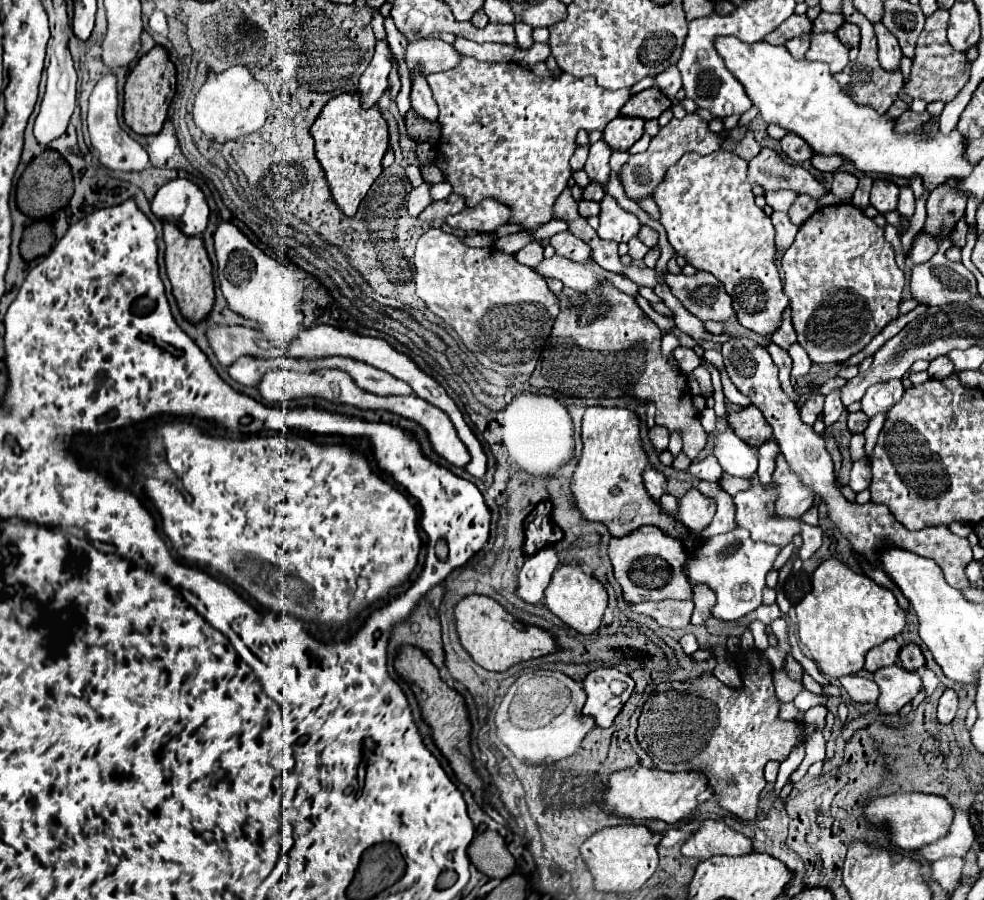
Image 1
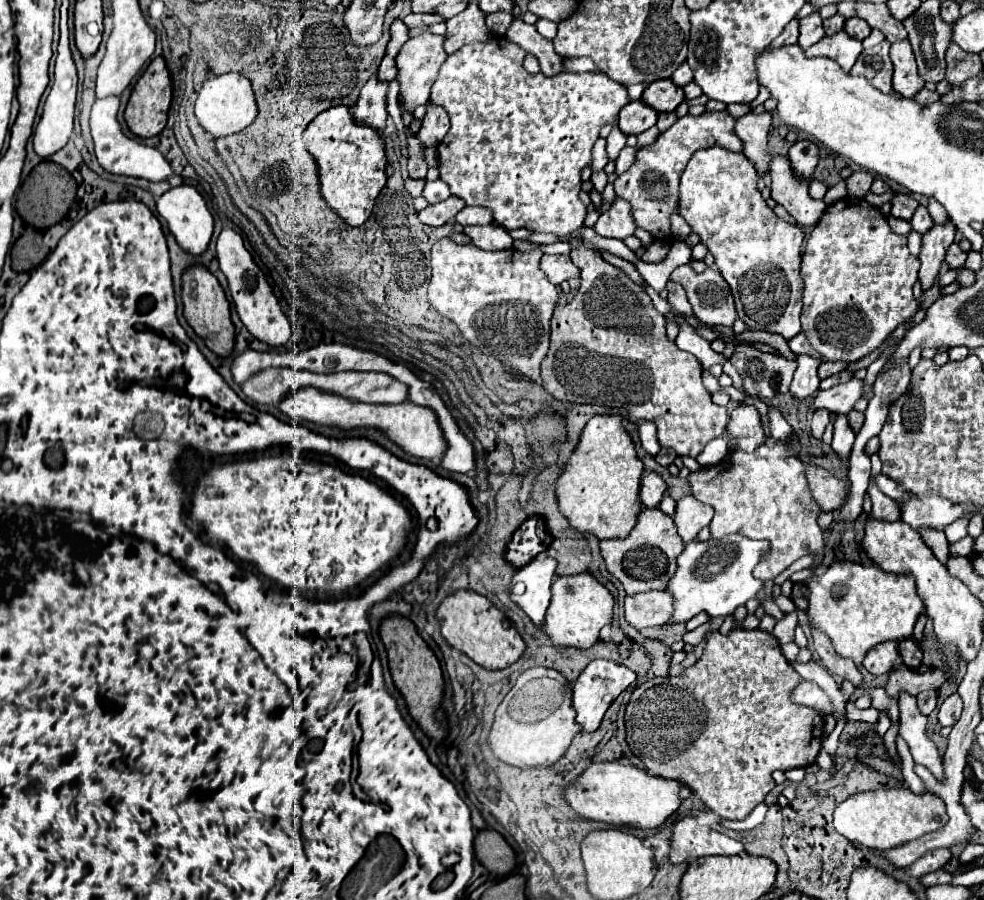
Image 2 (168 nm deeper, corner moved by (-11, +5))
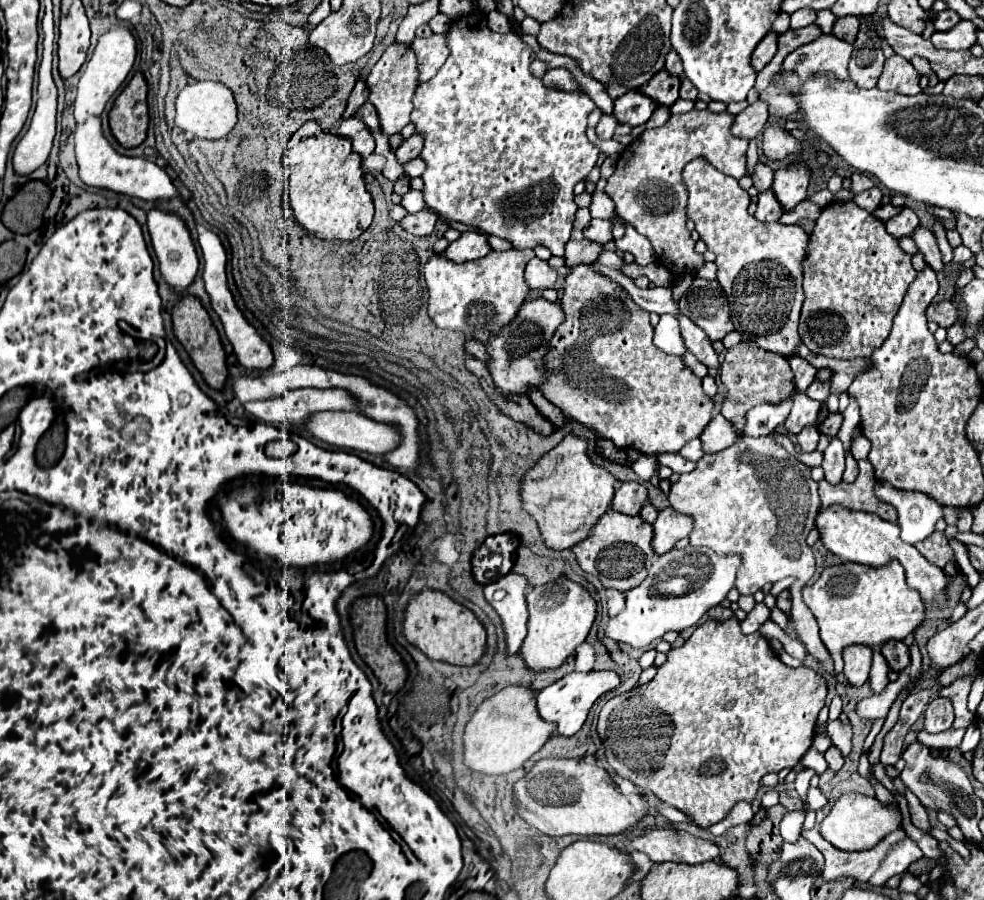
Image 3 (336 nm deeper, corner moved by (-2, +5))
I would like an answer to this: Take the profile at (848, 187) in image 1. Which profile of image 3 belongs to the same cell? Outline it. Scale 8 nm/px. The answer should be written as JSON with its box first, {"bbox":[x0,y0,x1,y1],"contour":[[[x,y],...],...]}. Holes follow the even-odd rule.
{"bbox":[851,172,875,194],"contour":[[[853,172],[853,176],[851,176],[851,192],[853,192],[853,194],[863,192],[863,190],[869,190],[869,188],[873,188],[873,186],[875,186],[875,182],[873,182],[869,176],[865,176],[865,174],[861,174],[861,172]]]}

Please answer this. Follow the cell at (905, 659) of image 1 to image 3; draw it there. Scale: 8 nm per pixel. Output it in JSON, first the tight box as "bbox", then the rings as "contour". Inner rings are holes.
{"bbox":[881,640,911,672],"contour":[[[889,640],[889,642],[883,644],[881,652],[883,652],[883,656],[885,656],[889,668],[895,670],[895,672],[905,670],[905,668],[909,666],[909,662],[911,662],[911,658],[909,658],[909,648],[907,648],[905,642]]]}

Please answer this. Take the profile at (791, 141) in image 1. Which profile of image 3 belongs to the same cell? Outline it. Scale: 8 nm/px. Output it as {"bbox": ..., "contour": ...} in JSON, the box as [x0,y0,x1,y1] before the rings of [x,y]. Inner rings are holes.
{"bbox":[773,166,809,212],"contour":[[[789,166],[775,172],[773,194],[779,200],[783,212],[793,210],[801,200],[805,200],[809,184],[809,170],[805,166]]]}

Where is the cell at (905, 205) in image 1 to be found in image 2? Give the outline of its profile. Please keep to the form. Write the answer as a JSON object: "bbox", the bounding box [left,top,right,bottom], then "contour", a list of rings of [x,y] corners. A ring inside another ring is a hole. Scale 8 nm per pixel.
{"bbox":[910,206,934,234],"contour":[[[918,206],[916,212],[914,212],[914,216],[912,216],[912,220],[910,220],[910,224],[912,224],[912,228],[914,228],[916,232],[924,234],[924,232],[928,232],[928,228],[932,228],[934,222],[932,222],[926,206]]]}

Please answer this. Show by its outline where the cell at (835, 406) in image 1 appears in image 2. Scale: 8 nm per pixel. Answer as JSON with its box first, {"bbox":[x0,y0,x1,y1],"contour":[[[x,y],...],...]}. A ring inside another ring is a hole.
{"bbox":[832,414,854,460],"contour":[[[838,414],[834,420],[834,438],[832,438],[832,448],[836,454],[840,454],[842,460],[848,460],[850,450],[854,444],[854,430],[850,428],[848,420],[844,414]]]}

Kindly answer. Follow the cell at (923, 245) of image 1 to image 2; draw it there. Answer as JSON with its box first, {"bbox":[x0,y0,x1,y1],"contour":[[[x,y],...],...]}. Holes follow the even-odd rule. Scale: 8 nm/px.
{"bbox":[946,244,966,268],"contour":[[[952,244],[952,246],[946,250],[946,264],[948,264],[950,268],[958,268],[960,264],[964,264],[964,260],[966,260],[966,252],[962,252],[958,244]]]}

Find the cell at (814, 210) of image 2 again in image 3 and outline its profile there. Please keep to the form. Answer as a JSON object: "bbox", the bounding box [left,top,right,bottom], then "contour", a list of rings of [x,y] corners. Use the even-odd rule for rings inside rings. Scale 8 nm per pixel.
{"bbox":[755,190,783,222],"contour":[[[767,190],[763,194],[759,194],[759,200],[757,200],[757,210],[755,210],[755,218],[761,220],[761,222],[775,222],[779,220],[783,214],[783,208],[779,208],[779,202],[775,200],[775,194],[773,190]]]}

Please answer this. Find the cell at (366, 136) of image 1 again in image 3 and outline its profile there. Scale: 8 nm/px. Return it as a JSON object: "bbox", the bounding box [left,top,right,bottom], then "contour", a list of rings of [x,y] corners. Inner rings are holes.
{"bbox":[283,122,373,240],"contour":[[[307,122],[289,140],[283,164],[289,176],[285,210],[311,236],[321,240],[355,240],[371,226],[373,200],[365,188],[361,160],[353,156],[347,140],[323,132],[315,122]]]}

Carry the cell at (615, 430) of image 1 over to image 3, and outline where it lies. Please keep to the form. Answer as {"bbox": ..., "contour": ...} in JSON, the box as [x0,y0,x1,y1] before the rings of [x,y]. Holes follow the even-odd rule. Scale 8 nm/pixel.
{"bbox":[521,436,617,550],"contour":[[[567,436],[555,450],[549,450],[529,468],[521,480],[521,508],[537,522],[543,542],[551,550],[573,548],[591,524],[609,508],[617,480],[603,468],[595,466],[587,456],[587,442]]]}

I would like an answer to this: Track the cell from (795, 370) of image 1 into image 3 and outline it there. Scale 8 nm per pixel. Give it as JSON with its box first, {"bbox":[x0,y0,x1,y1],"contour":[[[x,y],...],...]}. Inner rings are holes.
{"bbox":[745,390,797,436],"contour":[[[797,390],[791,392],[789,398],[785,398],[781,404],[759,404],[747,412],[747,422],[745,422],[745,432],[747,436],[769,436],[775,432],[779,424],[787,418],[787,412],[791,410],[793,398]]]}

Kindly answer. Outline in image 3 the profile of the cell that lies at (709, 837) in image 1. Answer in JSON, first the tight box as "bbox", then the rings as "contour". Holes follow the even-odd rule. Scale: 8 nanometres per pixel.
{"bbox":[631,828,719,864],"contour":[[[653,828],[637,836],[631,846],[649,856],[651,862],[685,862],[701,864],[719,860],[719,848],[689,832],[675,828]]]}

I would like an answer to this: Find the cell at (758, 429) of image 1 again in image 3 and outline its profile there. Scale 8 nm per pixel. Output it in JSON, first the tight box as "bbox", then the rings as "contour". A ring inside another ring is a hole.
{"bbox":[699,414,739,454],"contour":[[[717,414],[711,420],[711,424],[707,424],[707,428],[703,430],[703,436],[699,438],[703,442],[703,452],[715,454],[729,448],[739,436],[735,434],[735,428],[731,428],[731,424],[727,424],[727,420],[721,414]]]}

